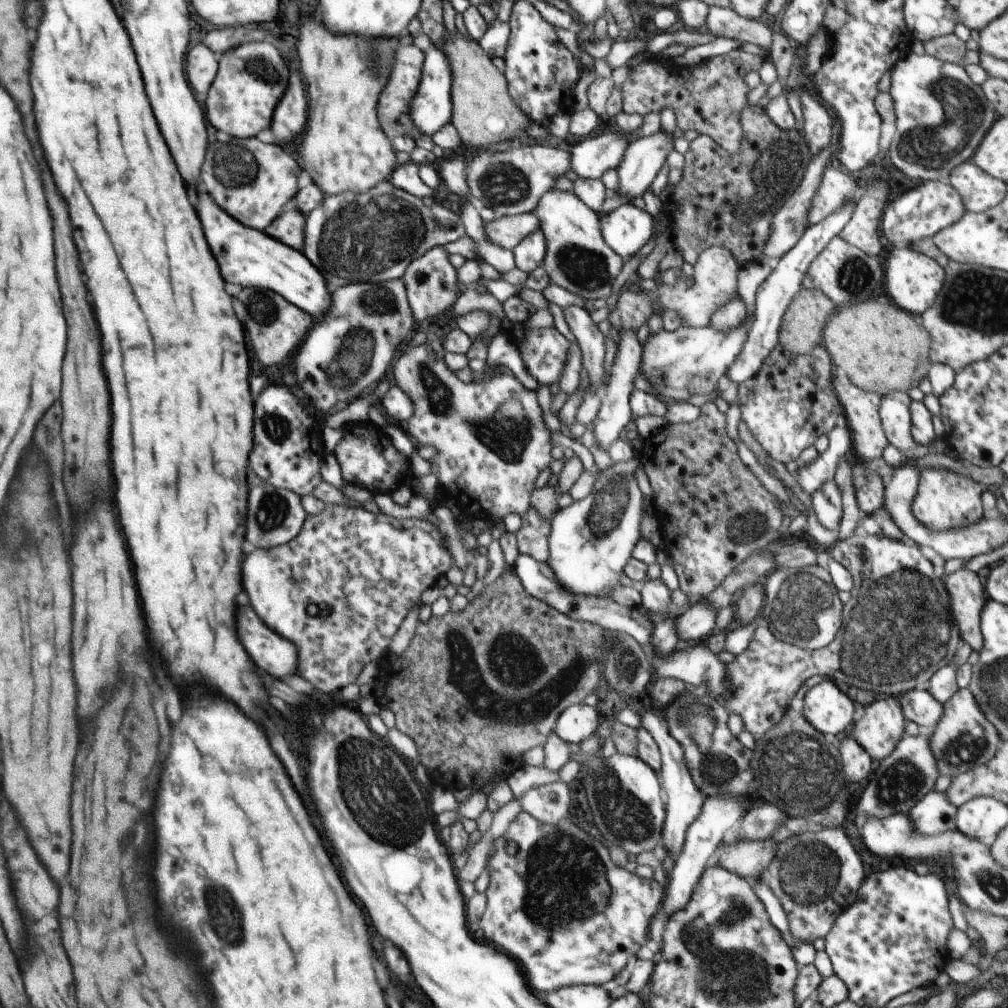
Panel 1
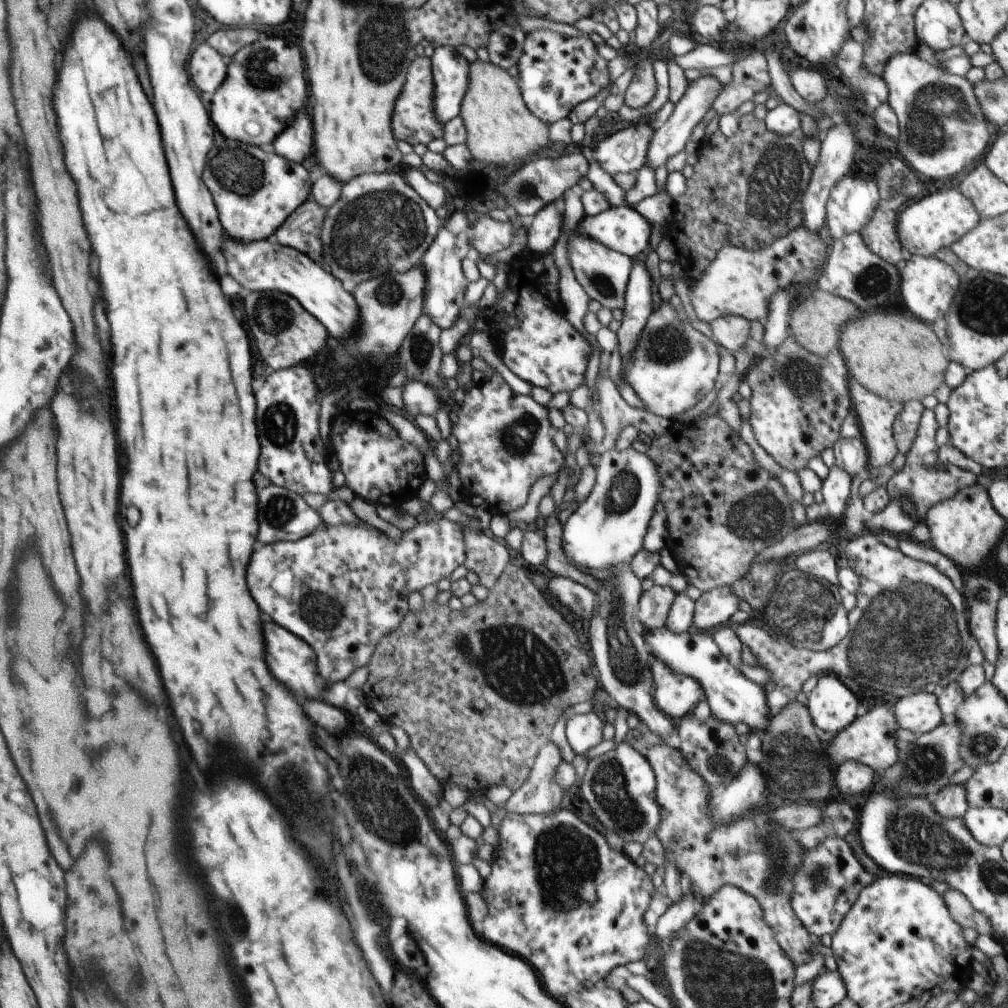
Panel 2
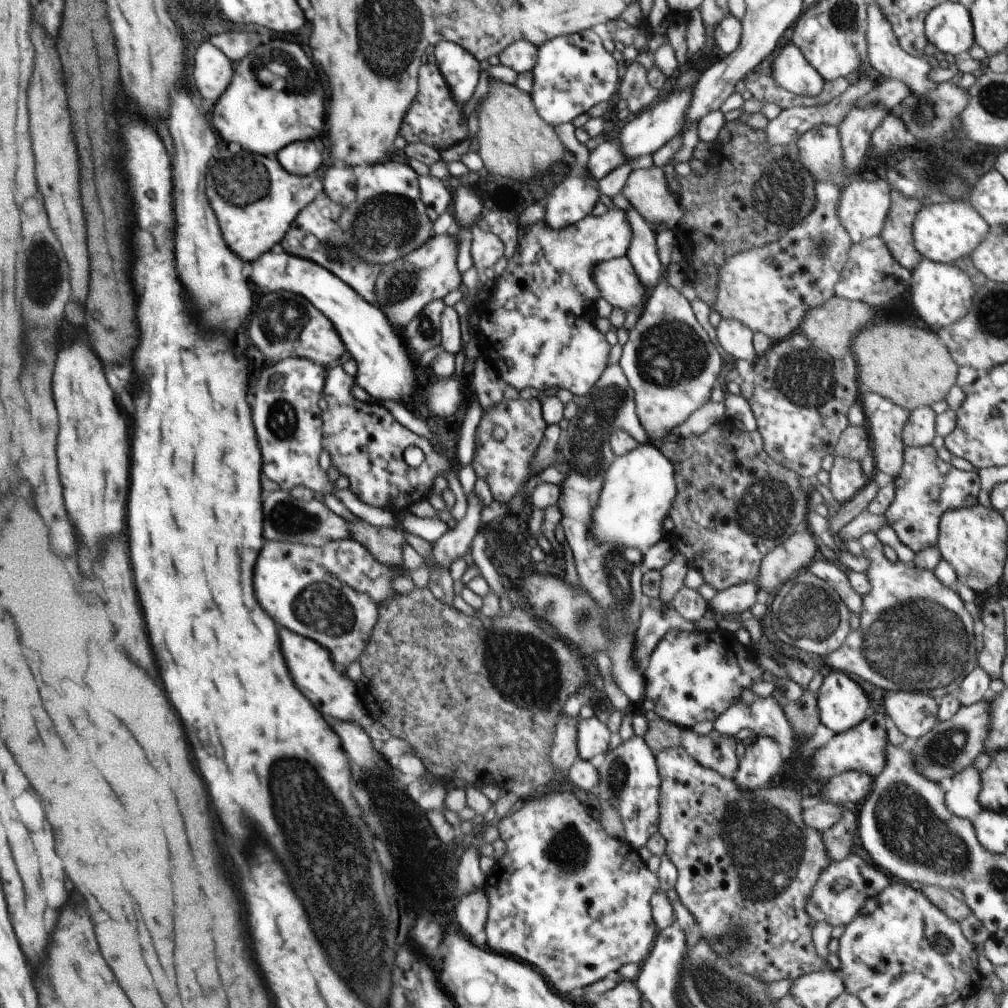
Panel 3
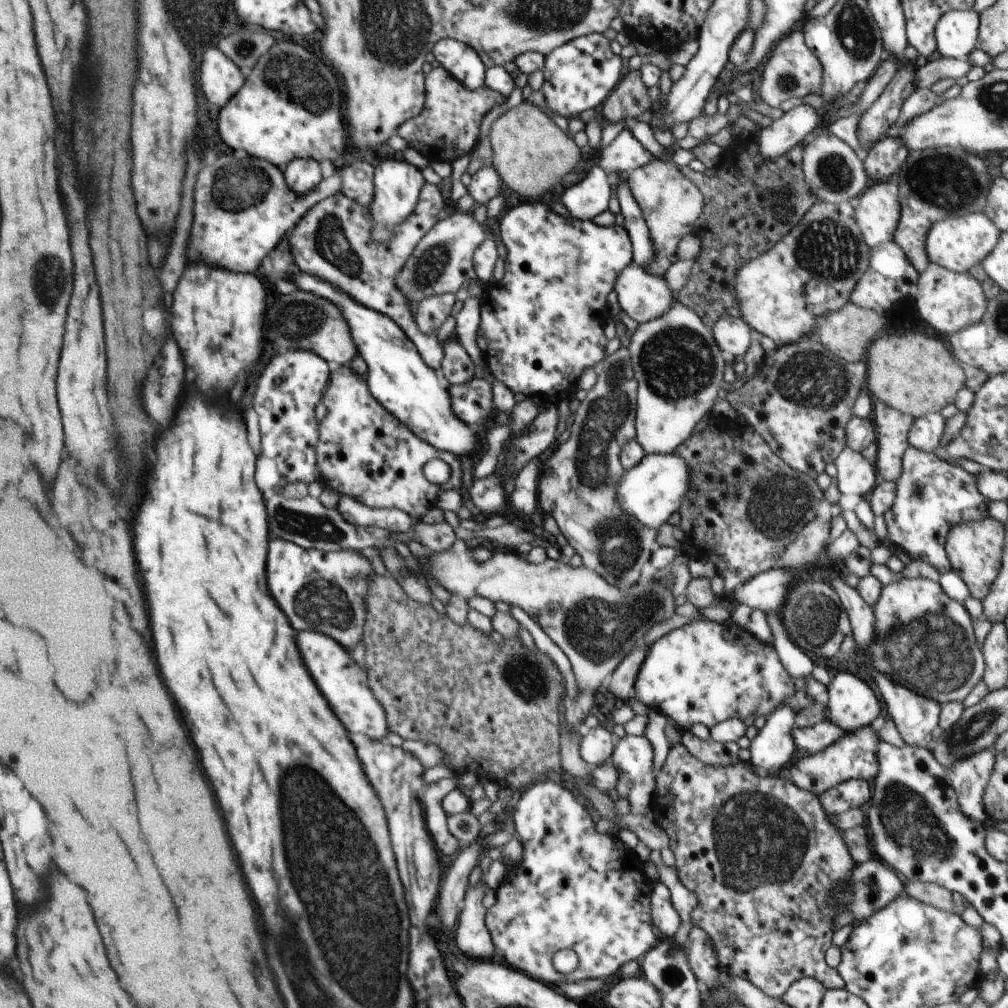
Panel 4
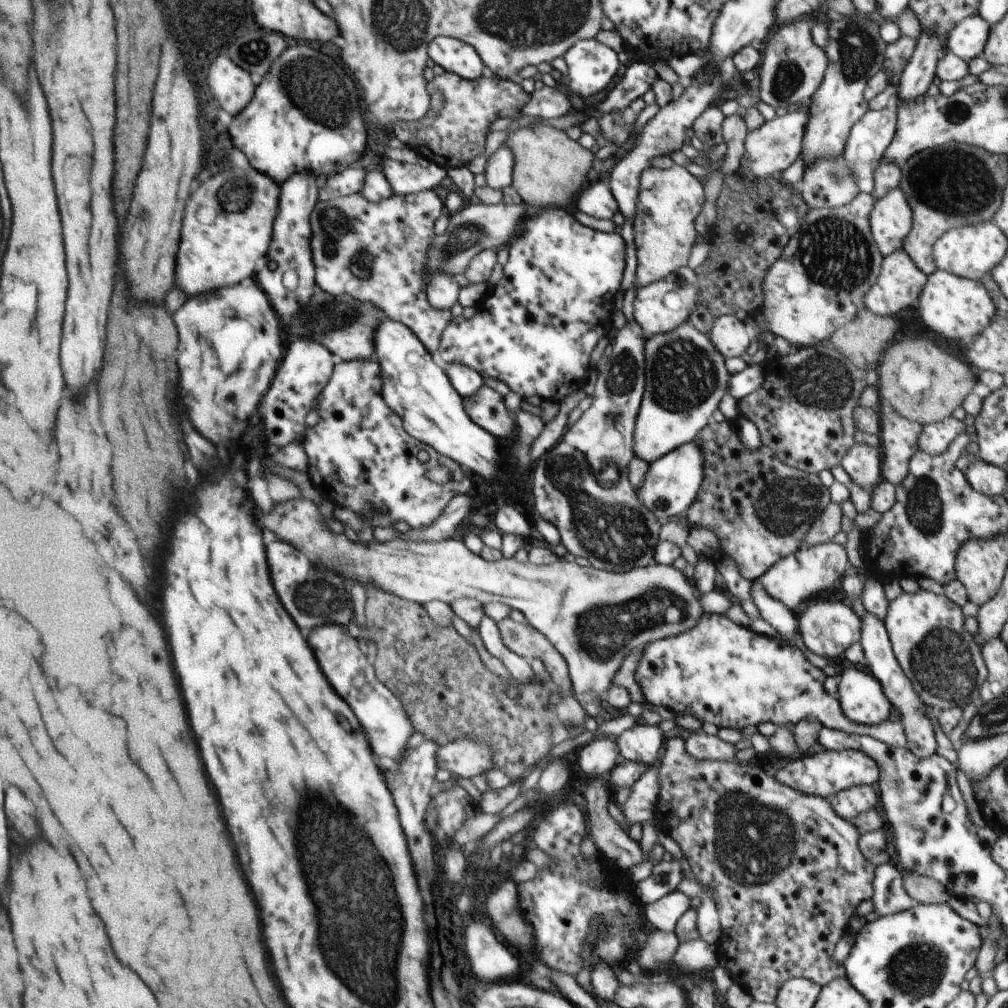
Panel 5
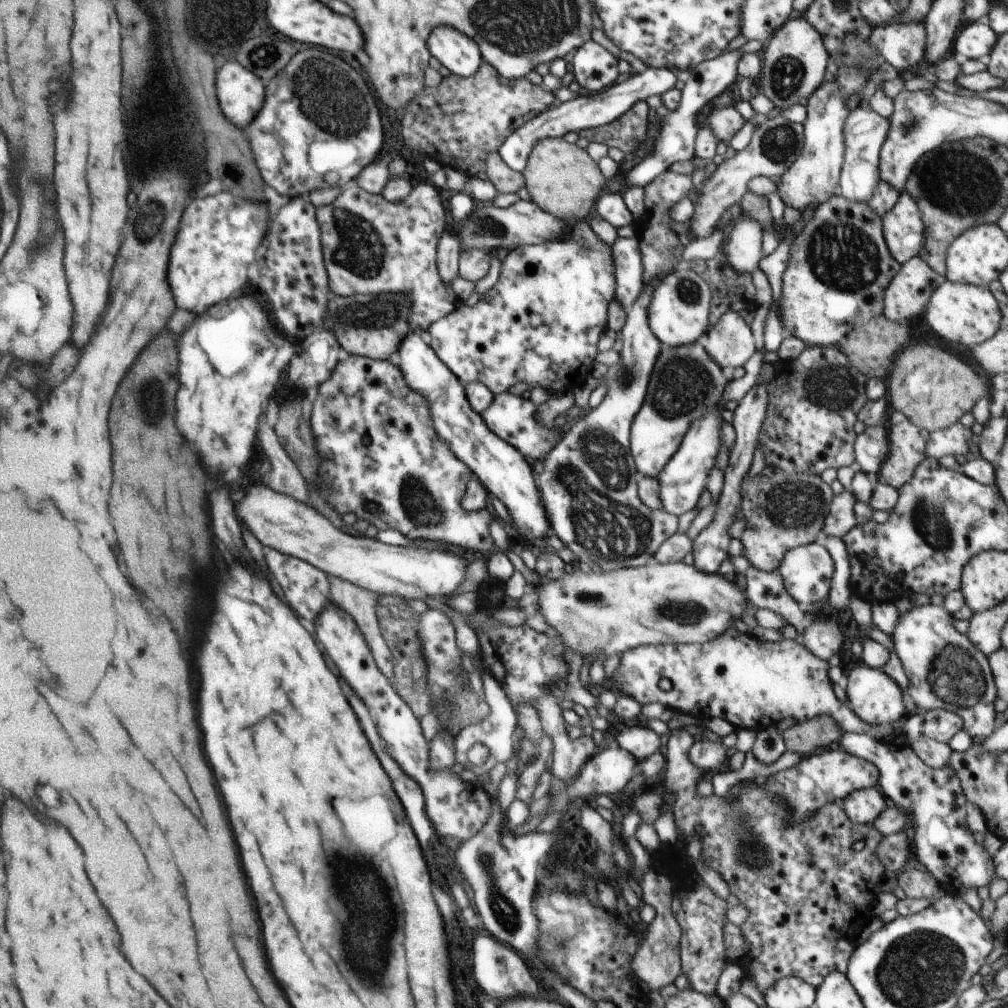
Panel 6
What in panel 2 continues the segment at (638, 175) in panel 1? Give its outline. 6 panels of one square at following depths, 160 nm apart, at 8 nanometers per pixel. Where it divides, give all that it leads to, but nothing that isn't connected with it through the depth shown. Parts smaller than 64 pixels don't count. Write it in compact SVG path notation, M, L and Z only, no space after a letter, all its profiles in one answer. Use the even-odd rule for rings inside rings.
M711 75L702 76L695 81L690 81L684 96L675 104L670 118L660 128L655 130L647 150L647 162L645 165L651 166L656 170L658 167L665 165L672 156L682 152L686 142L692 136L694 128L702 122L702 118L706 116L706 112L710 108L715 108L714 104L722 91L722 82Z

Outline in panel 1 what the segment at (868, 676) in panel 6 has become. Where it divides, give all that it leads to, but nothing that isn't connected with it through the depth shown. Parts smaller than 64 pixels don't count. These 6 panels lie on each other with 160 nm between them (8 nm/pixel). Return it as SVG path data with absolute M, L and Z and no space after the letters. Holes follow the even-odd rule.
M830 679L810 688L805 694L800 709L806 720L822 734L840 734L848 732L854 723L854 704Z

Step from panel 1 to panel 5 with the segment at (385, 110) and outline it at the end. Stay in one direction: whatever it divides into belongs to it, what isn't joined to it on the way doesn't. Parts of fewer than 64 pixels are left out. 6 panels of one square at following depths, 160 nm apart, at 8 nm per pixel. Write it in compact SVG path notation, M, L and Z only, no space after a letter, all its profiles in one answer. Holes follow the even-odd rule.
M452 72L434 76L427 82L427 92L430 96L430 107L426 116L416 122L396 122L392 126L394 136L404 145L424 157L430 164L441 169L466 167L477 156L485 153L485 143L489 134L490 126L499 118L515 118L520 114L522 106L530 100L518 79L502 79L491 73L485 73L480 80L464 80Z

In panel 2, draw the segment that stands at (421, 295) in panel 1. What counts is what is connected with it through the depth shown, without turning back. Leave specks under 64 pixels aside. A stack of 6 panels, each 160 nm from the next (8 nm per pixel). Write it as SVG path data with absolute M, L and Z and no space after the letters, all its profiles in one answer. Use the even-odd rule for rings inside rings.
M463 210L453 212L437 232L434 242L423 254L422 266L425 270L425 297L423 313L428 315L442 330L454 326L459 318L460 310L468 306L464 292L468 285L463 273L462 261L473 255L471 244L472 227Z

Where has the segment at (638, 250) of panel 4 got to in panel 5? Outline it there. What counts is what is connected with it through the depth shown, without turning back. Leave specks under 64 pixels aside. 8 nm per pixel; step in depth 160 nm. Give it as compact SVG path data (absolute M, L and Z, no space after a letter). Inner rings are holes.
M700 69L689 81L685 82L685 90L678 100L671 101L667 106L661 107L660 111L643 128L644 132L638 138L637 146L624 158L619 160L610 172L608 181L609 189L618 204L619 211L625 218L636 216L636 204L639 194L640 174L651 168L650 162L656 156L669 156L672 152L680 151L688 140L685 138L686 132L692 129L694 120L714 104L716 96L725 89L724 82L720 78L720 73L712 72L706 74L706 70Z

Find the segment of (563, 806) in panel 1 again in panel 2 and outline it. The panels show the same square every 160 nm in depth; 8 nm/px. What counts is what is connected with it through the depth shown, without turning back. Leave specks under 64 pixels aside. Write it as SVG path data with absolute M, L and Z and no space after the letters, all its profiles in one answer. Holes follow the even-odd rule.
M548 741L536 755L528 780L501 808L508 813L525 815L546 814L565 805L565 790L555 777L562 761L560 747Z

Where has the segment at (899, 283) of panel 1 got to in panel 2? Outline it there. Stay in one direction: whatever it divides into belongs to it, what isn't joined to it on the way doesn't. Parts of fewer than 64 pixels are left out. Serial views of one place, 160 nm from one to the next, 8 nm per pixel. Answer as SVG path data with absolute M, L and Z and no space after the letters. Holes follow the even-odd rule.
M912 255L906 260L906 272L901 276L899 294L902 294L904 304L909 312L916 318L930 326L944 317L950 310L956 291L959 289L960 277L949 264L942 262L939 258Z

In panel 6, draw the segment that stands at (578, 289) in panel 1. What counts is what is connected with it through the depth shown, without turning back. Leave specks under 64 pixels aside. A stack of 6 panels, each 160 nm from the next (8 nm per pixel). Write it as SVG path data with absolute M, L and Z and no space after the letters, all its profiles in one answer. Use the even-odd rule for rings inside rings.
M685 264L676 266L655 288L648 318L651 331L662 344L670 347L683 347L694 344L710 330L710 305L712 298L710 284L704 282L700 275L689 269Z

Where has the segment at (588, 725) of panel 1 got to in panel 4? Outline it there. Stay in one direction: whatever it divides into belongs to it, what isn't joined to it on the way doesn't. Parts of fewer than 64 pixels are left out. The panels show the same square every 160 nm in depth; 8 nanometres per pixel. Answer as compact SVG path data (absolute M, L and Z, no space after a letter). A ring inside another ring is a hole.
M604 726L584 729L579 754L587 764L598 767L610 761L615 744L614 734L610 734Z

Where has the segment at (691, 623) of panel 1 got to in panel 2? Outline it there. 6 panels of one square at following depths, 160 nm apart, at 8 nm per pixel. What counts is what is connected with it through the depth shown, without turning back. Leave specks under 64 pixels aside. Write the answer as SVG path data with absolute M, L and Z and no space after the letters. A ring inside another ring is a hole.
M732 585L706 591L695 602L693 623L696 628L712 633L720 626L729 624L730 617L740 606L740 599Z

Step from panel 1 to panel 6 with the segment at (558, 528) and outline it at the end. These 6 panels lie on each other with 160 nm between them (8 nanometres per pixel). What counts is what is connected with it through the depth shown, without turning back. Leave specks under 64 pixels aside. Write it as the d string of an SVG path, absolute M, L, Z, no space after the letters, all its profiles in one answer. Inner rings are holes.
M718 406L705 412L701 419L693 420L686 431L680 448L663 468L659 482L659 499L662 501L663 510L677 517L686 514L696 507L702 492L707 488L709 472L715 467L716 457L721 447L721 429L723 418Z

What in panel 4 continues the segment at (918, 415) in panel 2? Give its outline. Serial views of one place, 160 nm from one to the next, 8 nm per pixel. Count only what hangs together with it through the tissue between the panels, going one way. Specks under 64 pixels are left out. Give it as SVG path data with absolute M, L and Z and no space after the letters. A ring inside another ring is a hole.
M930 412L921 418L914 418L908 432L908 444L916 449L932 452L940 445L946 428L946 419L938 412Z

